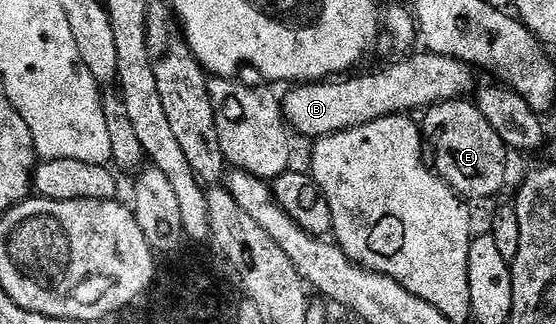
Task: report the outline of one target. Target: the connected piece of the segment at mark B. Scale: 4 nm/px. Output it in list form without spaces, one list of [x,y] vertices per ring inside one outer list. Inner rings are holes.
[[[419,52],[408,55],[413,57],[405,61],[396,61],[385,69],[376,69],[361,77],[348,75],[343,79],[300,83],[289,88],[292,90],[282,97],[284,121],[302,136],[319,139],[329,137],[331,133],[374,123],[374,119],[408,115],[413,112],[411,109],[427,111],[440,101],[455,101],[469,96],[473,66],[446,55]]]

